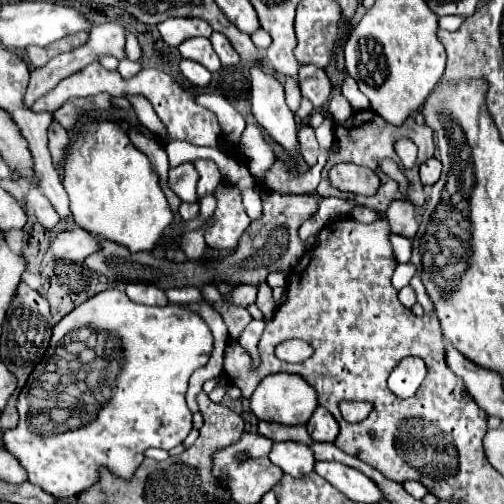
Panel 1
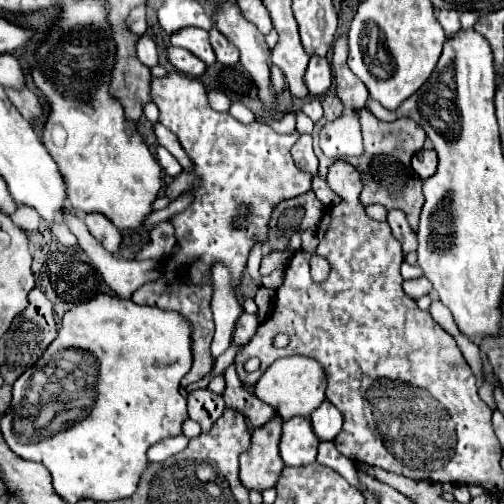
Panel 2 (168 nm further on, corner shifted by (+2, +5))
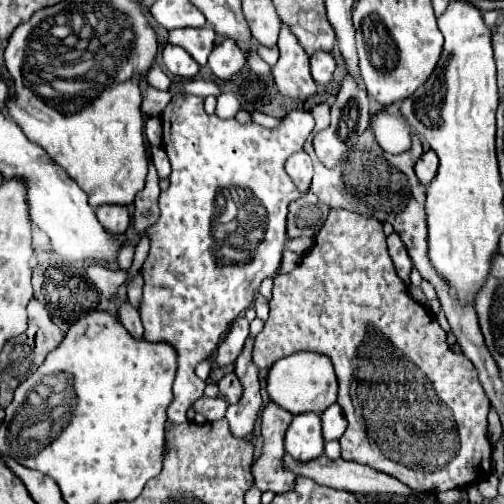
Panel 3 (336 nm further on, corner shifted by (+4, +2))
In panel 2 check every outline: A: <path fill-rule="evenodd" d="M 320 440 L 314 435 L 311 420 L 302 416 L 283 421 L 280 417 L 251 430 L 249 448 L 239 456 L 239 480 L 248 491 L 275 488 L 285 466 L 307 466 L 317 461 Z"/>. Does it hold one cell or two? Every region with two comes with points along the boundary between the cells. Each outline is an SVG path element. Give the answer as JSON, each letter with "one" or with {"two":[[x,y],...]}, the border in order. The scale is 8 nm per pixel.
{"A":{"two":[[283,421],[278,442],[278,452],[285,465]]}}

